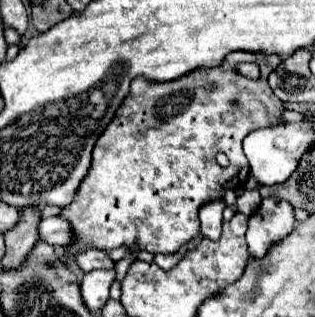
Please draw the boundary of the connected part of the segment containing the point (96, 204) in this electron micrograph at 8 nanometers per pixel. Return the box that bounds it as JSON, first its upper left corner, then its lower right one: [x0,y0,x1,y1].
[60,52,284,254]

